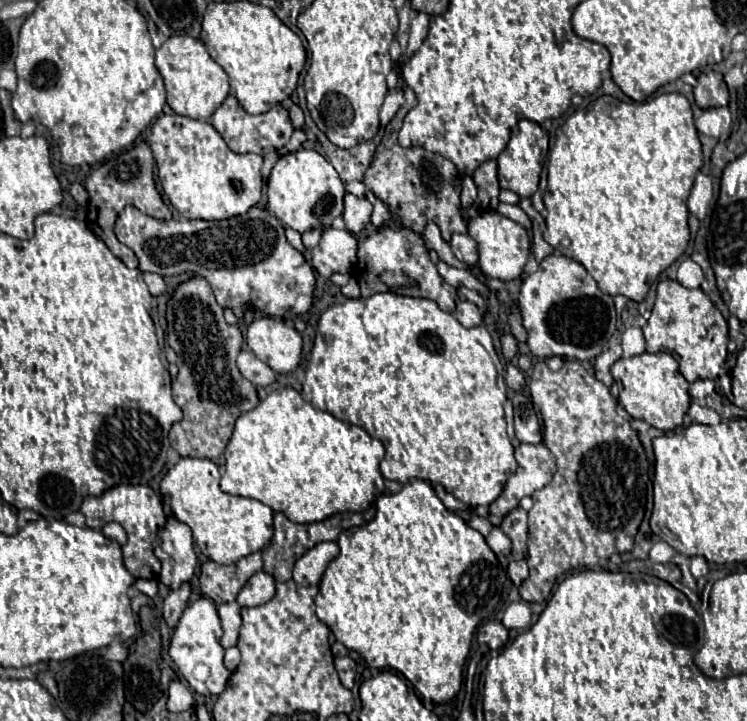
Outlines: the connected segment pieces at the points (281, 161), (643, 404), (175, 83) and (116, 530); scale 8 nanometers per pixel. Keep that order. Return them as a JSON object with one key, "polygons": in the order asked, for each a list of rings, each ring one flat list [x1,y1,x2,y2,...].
{"polygons":[[[300,148,296,152,288,152,280,156,268,176,266,184,268,204,266,210,282,220,286,226,298,230,300,234,306,230,326,230,336,216,342,214,342,198,344,198,344,184,334,170,334,166,318,152]],[[668,352,640,354,630,358,620,358,612,366,612,376,620,390,620,404,624,410,638,420,648,422,658,430,674,430,682,426,682,418,690,408,690,384,678,370,678,362]],[[172,36,156,50,156,68,160,70,166,84,168,106,180,114,194,120,208,120,216,108,228,96,228,76,220,64,216,64,202,40,192,36]],[[106,524,104,528,102,528,102,532,106,534,106,536,110,536,110,538,114,538,120,546,124,546,126,544,126,532,124,532,124,528,120,526,120,524]]]}

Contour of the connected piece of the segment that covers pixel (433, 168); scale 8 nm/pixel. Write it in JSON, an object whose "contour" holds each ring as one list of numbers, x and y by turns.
{"contour":[[404,88,404,98,406,102,400,106,392,122,386,126,384,138,376,146,372,164,364,174,364,184,388,206,390,212,394,212,400,218,402,226,414,230,416,234,424,234,426,224,434,222,440,228,442,238,450,242,452,234,466,232,466,220,460,214,462,178,448,158,428,152,424,148,402,148,398,144,398,130,402,126,402,120,406,112,412,106,416,106,416,94,412,88]]}

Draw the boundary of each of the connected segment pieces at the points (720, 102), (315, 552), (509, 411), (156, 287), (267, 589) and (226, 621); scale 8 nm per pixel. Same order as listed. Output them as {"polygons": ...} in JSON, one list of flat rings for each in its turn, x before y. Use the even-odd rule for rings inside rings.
{"polygons":[[[706,70,698,76,698,86,694,88,694,98,700,108,728,106,730,94,720,72]],[[320,542,314,548,310,548,294,566,292,578,296,580,296,584,312,584,316,586,326,570,326,566,338,556,340,548,336,542]],[[510,398,507,399,505,405,504,405,504,411,505,411,505,420,507,423,507,434,510,438,510,440,513,440,515,438,515,431,514,431,514,408,512,406,512,401]],[[148,272,148,274,144,274,144,280,146,280,152,296,160,296,160,294,166,292,166,284,164,284,164,280,158,274,150,274]],[[256,572,240,590,236,602,246,608,260,606,266,604,274,596,274,592,274,578,268,572]],[[228,602,228,604,220,604,218,606,218,616,224,628,224,636,220,640,222,648,230,648,238,642,238,632,240,632,240,624,242,624,242,616,240,616,240,606,236,602]]]}

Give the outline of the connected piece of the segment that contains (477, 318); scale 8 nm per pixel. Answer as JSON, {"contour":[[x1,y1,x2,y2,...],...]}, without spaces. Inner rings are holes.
{"contour":[[460,300,456,302,456,308,454,308,454,314,456,314,456,320,464,326,464,328,474,328,482,322,482,312,478,310,476,304,468,302,468,300]]}

